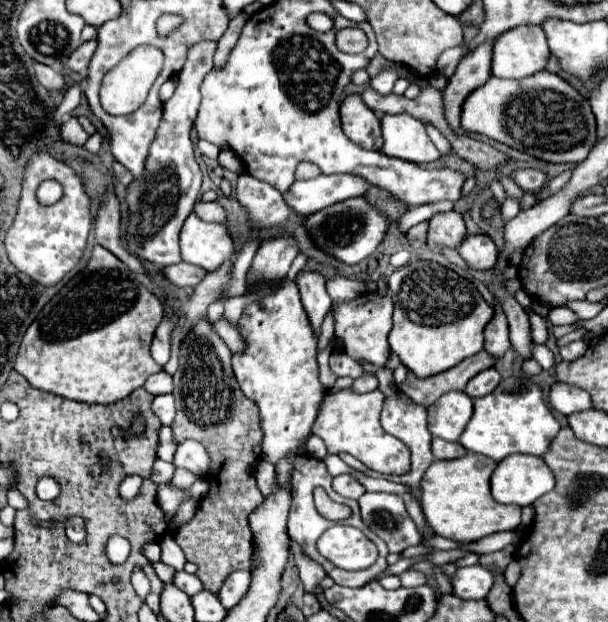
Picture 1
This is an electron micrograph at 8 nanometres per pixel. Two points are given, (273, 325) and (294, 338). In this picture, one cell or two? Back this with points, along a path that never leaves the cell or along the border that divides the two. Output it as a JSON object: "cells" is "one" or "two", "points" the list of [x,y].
{"cells":"one","points":[[283,327]]}

